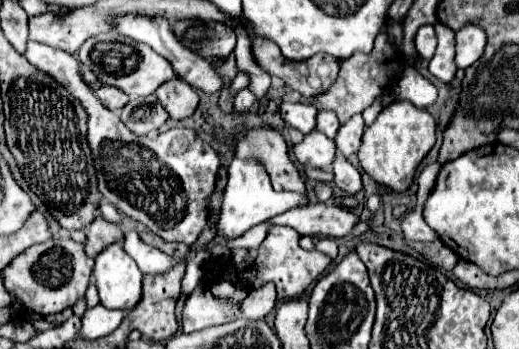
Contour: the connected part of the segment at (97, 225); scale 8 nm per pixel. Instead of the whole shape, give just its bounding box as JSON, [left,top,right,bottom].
[85,218,123,258]

